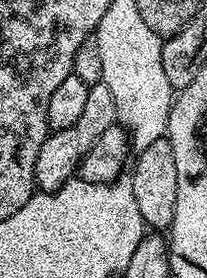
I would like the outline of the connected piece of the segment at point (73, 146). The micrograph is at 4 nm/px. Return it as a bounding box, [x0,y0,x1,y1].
[32,81,117,191]

